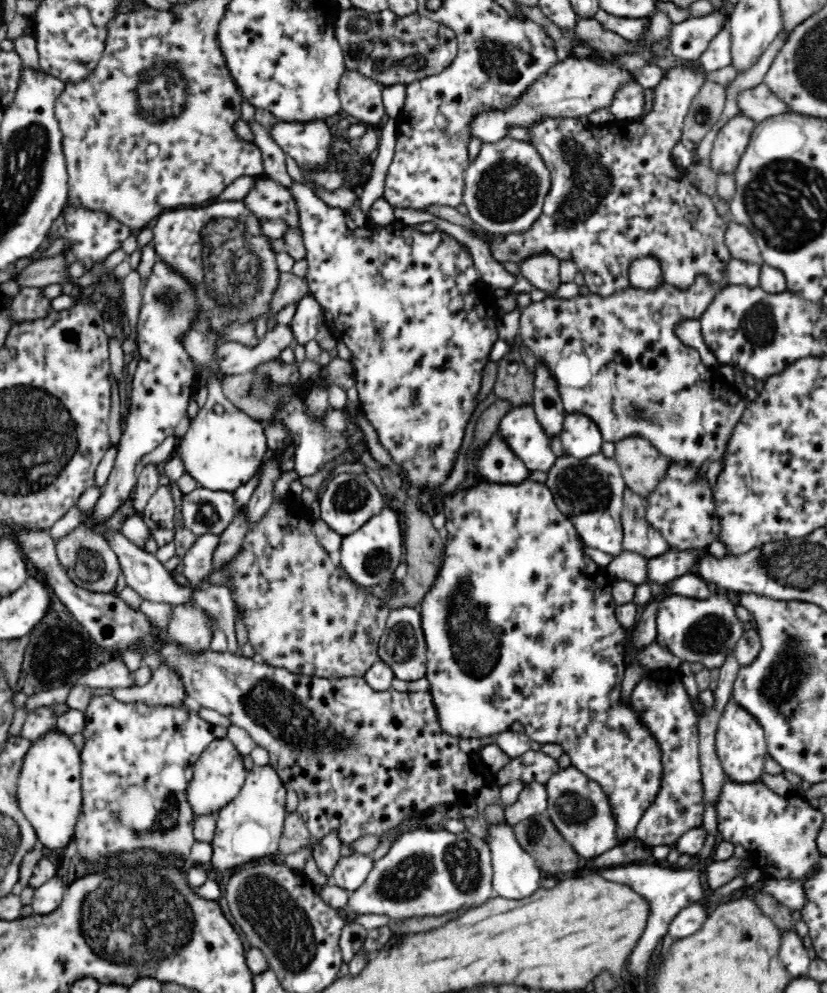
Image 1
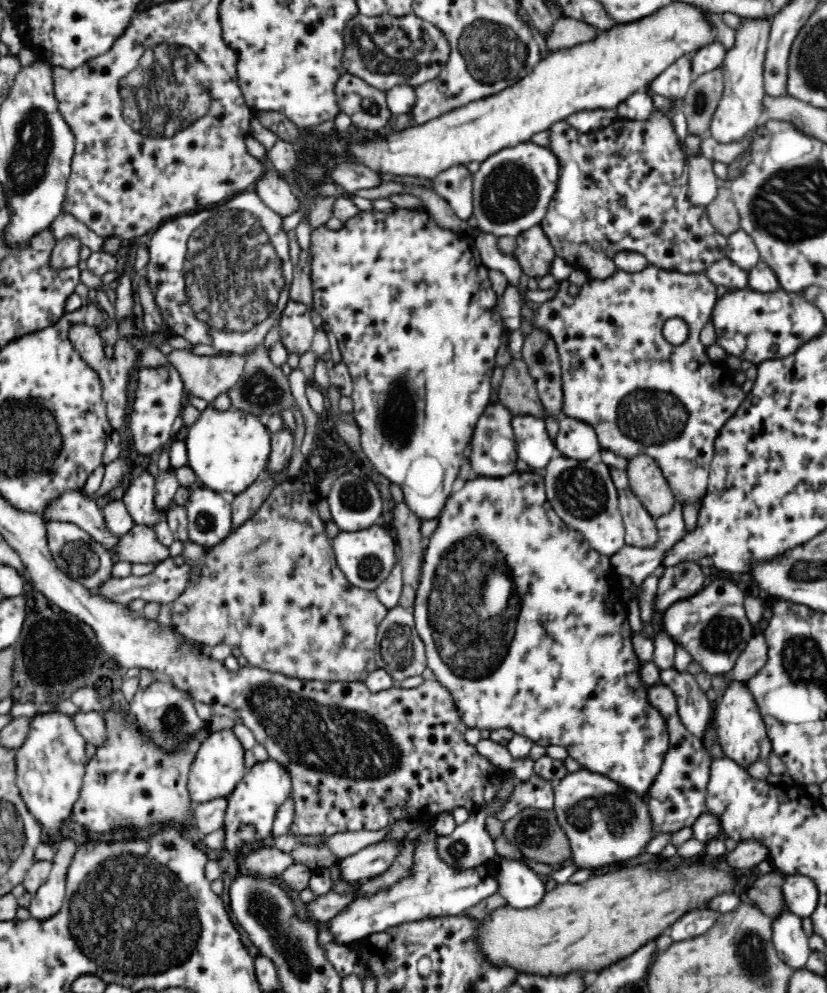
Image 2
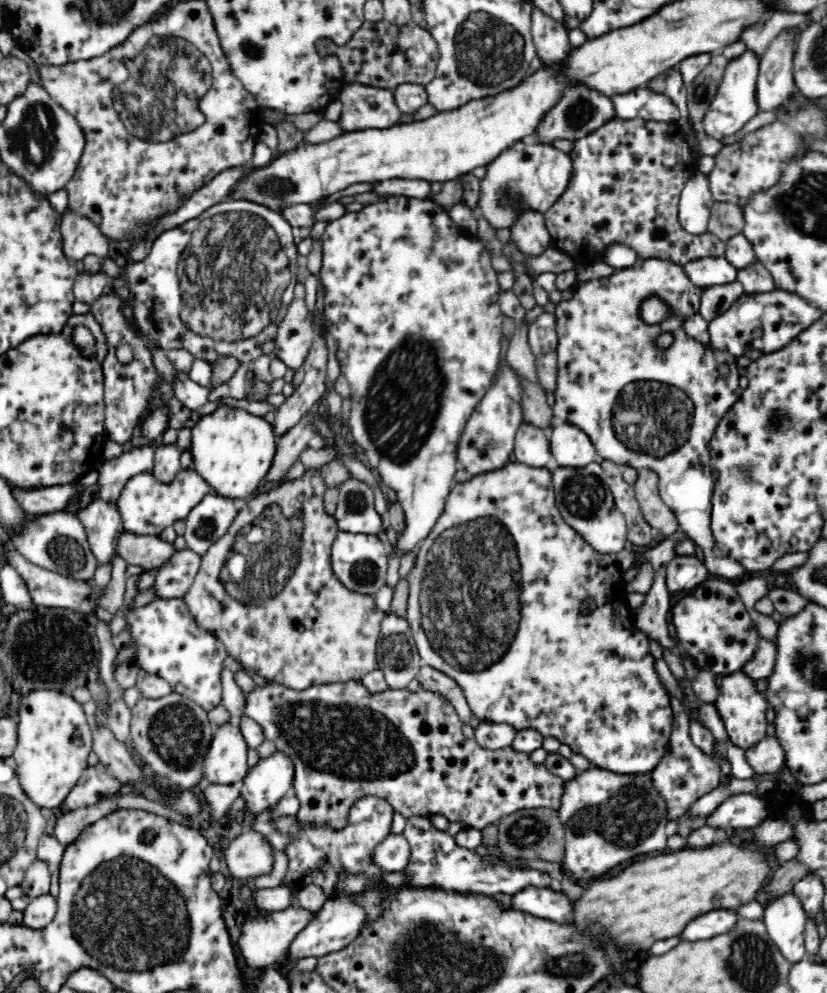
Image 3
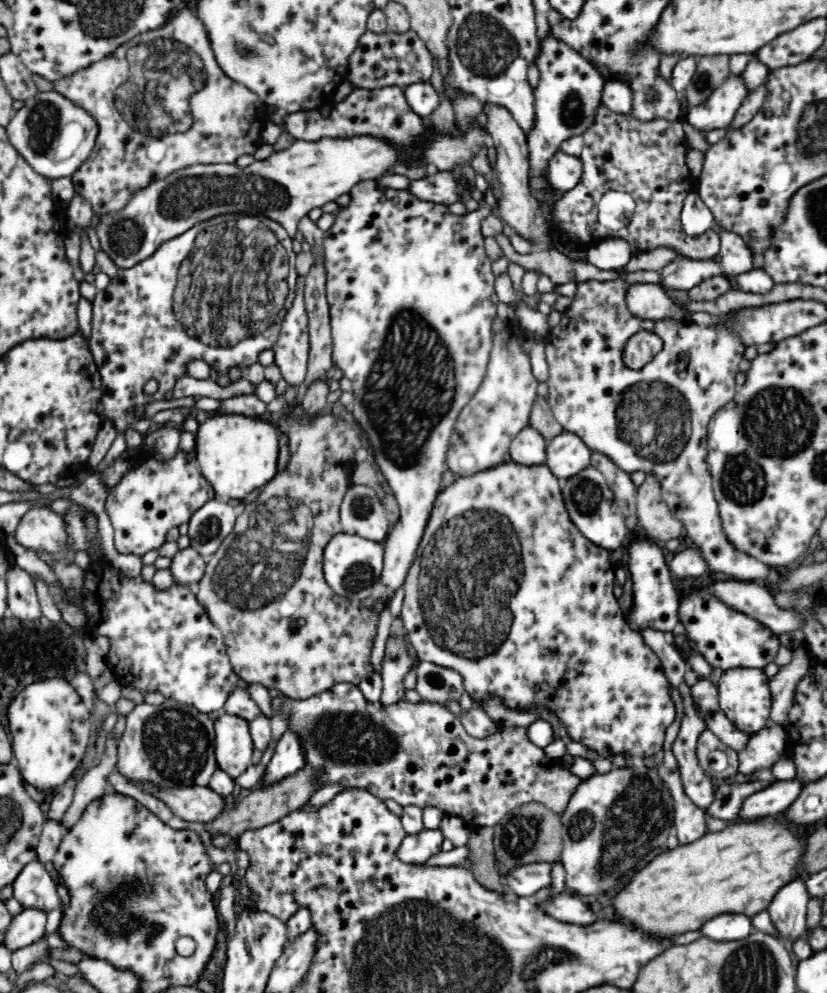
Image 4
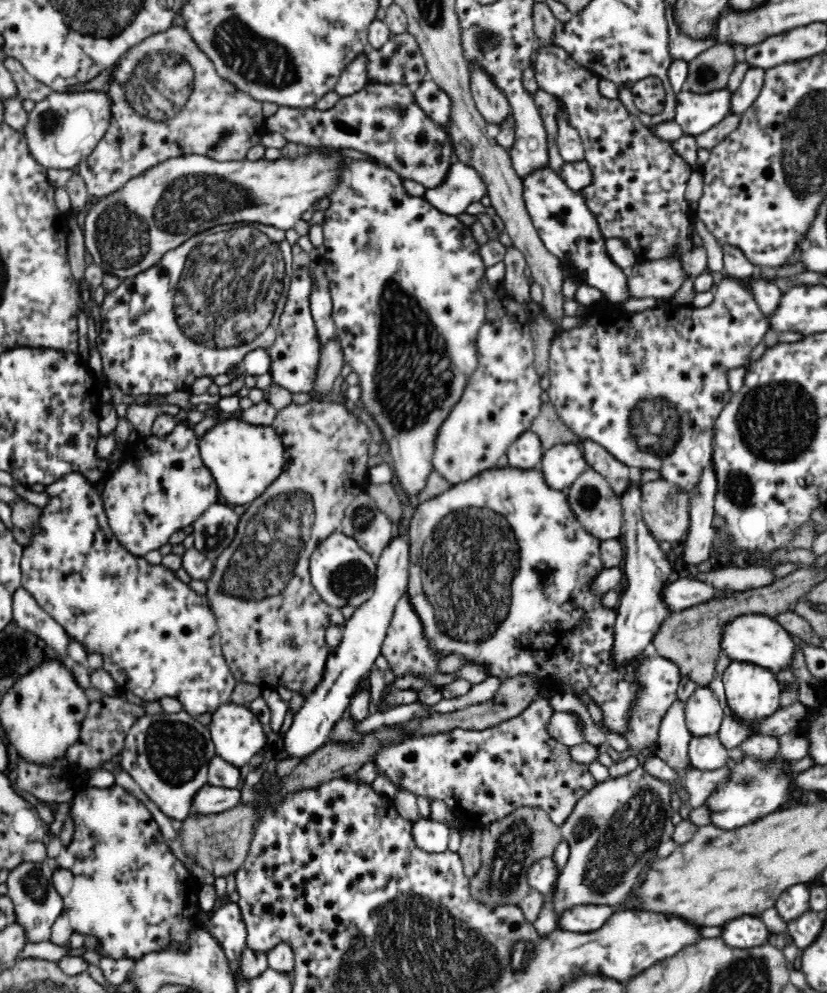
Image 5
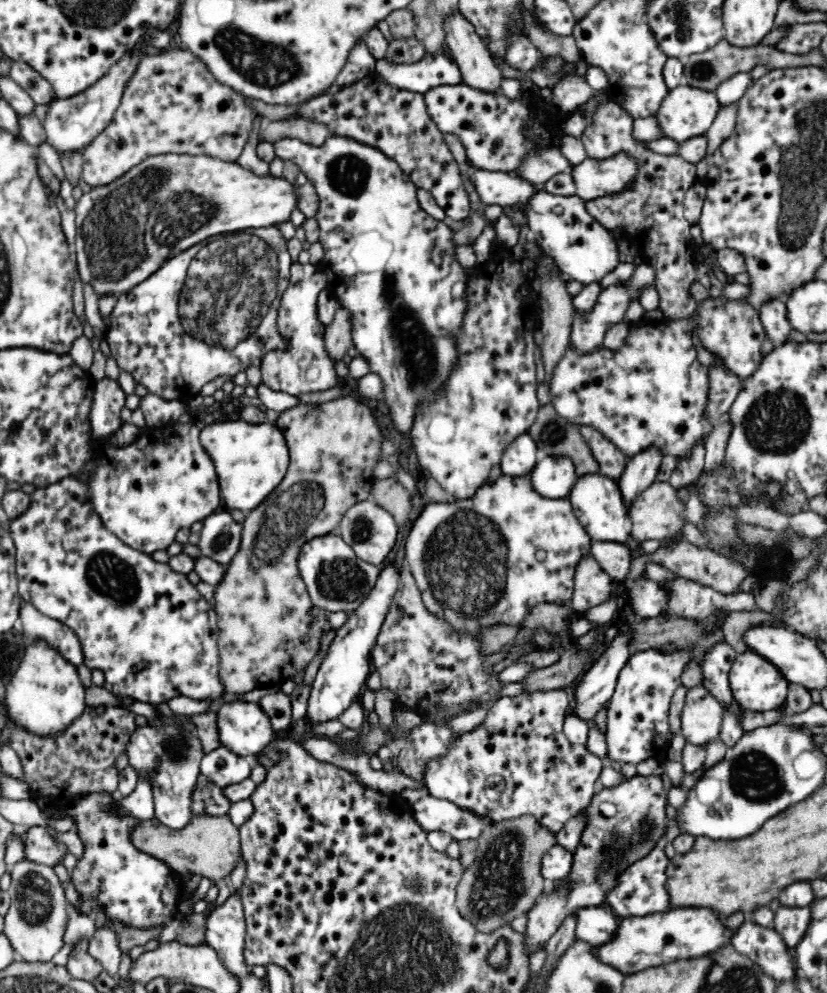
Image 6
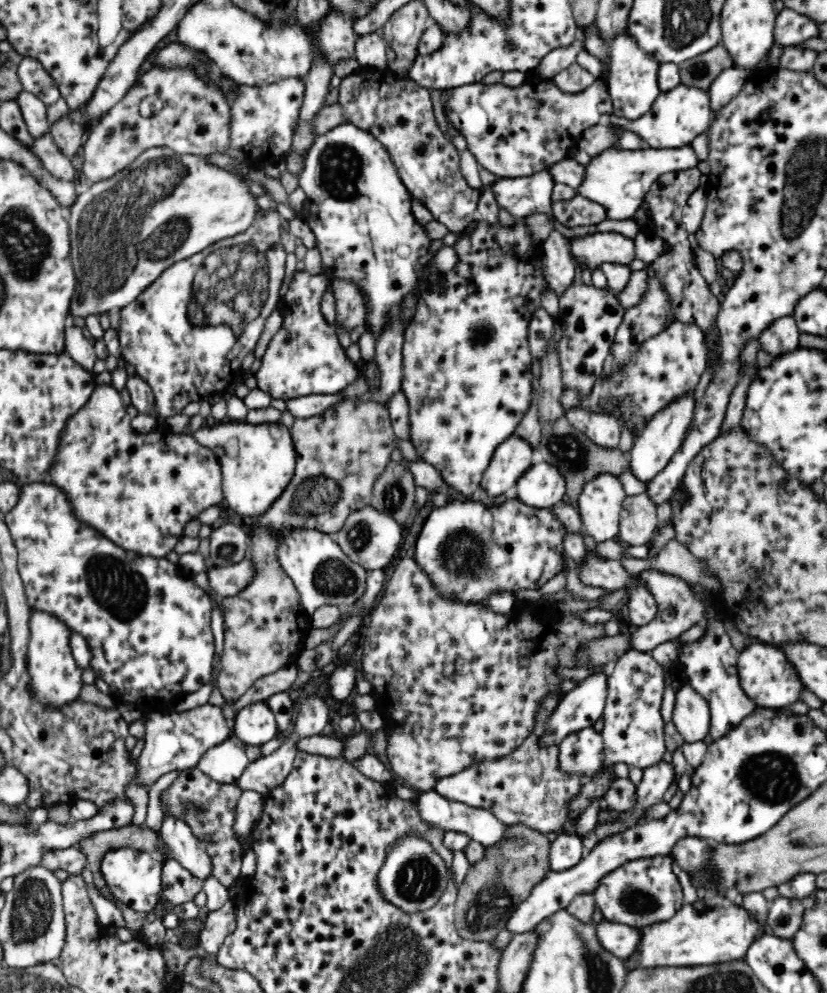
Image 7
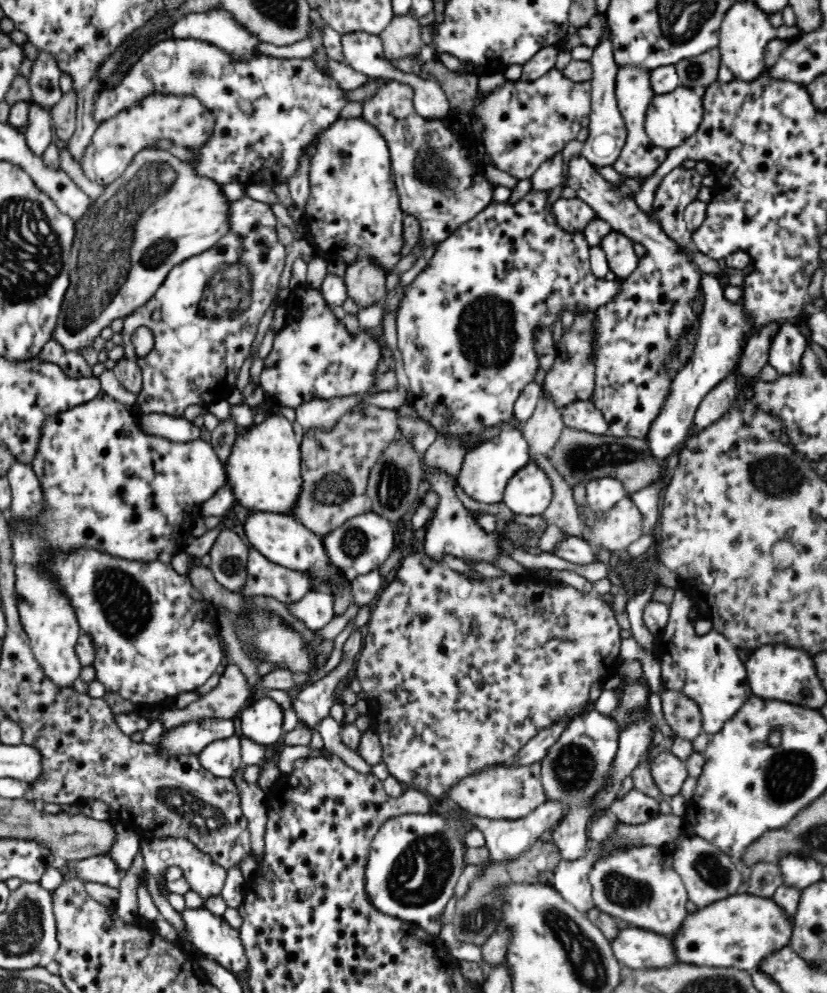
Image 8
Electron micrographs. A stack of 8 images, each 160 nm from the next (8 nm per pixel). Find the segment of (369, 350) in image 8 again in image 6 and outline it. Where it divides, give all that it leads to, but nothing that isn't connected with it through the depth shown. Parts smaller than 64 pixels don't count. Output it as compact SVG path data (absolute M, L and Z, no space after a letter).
M312 264L291 266L289 286L282 296L277 312L278 332L290 341L290 348L274 349L260 358L260 384L274 392L291 396L323 392L339 386L344 381L336 375L336 360L328 354L324 343L325 326L319 320L317 304L320 294L327 289L327 277Z

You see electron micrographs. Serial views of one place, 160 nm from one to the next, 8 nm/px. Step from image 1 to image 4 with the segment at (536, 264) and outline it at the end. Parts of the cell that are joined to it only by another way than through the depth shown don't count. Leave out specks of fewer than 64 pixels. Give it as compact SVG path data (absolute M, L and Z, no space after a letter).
M482 102L481 104L485 118L484 125L490 136L490 142L496 146L497 159L494 165L501 184L501 199L497 202L500 216L525 240L545 242L551 247L550 235L548 235L542 211L538 209L538 203L530 195L530 189L528 189L529 148L526 135L507 108L491 102Z

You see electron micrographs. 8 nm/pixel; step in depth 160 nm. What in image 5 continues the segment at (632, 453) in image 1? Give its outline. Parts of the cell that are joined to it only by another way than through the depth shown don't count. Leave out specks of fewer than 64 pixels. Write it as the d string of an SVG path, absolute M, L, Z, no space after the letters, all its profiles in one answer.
M664 478L646 481L641 491L641 515L652 537L671 544L684 540L690 532L691 495Z

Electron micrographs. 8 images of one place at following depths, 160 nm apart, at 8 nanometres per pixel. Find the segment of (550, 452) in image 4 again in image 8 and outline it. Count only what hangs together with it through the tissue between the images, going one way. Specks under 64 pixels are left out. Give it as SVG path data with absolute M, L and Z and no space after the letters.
M530 462L520 468L506 484L502 501L514 514L524 514L524 516L538 516L548 508L552 500L552 485L546 473L538 464Z

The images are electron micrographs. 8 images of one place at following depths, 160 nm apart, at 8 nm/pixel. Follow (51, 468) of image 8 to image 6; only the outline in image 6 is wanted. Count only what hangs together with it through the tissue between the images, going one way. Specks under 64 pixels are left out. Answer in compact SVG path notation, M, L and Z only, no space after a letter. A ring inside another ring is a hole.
M106 376L96 382L88 421L90 442L94 437L98 446L94 458L88 460L92 463L92 468L88 472L76 472L71 476L78 479L78 483L84 483L88 487L92 509L98 513L104 527L124 544L140 552L152 554L157 550L167 550L168 546L176 541L187 543L192 534L192 524L219 510L221 492L213 460L199 439L201 429L193 425L191 420L173 422L164 427L144 431L128 446L113 444L111 438L114 431L124 424L122 410L126 404L126 397L127 394L120 387L118 380ZM33 638L32 644L28 644L24 650L12 682L6 687L6 716L8 720L25 726L34 735L50 737L64 730L84 712L87 706L84 690L77 667L43 638Z

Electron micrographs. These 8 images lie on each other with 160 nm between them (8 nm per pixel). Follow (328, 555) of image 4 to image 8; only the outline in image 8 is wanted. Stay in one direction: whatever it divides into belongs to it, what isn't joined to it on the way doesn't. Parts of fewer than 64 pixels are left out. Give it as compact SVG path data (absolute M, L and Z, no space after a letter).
M252 510L246 516L244 522L237 523L236 526L240 526L246 534L250 543L249 548L254 547L258 553L264 555L274 564L281 564L286 568L293 568L300 572L306 572L310 569L314 575L323 575L330 569L336 569L338 573L342 571L329 564L326 551L324 551L320 540L321 536L316 536L302 523L295 522L292 514L279 515L274 512Z

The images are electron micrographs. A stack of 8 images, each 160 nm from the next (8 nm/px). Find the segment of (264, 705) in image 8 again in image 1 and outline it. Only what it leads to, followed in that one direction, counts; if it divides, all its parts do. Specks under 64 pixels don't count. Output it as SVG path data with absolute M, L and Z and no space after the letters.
M228 738L212 740L192 766L192 770L193 778L187 788L187 800L195 816L217 814L226 807L240 792L248 772L243 757Z

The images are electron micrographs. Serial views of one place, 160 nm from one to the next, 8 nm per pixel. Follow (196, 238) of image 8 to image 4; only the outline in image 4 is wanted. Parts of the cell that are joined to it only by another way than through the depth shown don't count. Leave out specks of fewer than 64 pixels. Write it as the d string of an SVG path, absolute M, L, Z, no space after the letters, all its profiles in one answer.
M357 136L352 137L351 139L323 138L314 142L295 140L286 150L274 152L268 158L255 160L252 162L252 164L245 167L240 167L236 163L200 164L198 162L198 164L184 166L184 168L180 168L180 170L172 172L172 174L168 174L168 176L164 176L164 178L156 178L156 180L152 180L148 186L144 186L144 188L138 188L136 192L132 192L132 196L128 198L128 202L126 202L126 204L124 204L120 210L112 210L112 212L108 212L108 214L97 216L94 220L93 228L99 241L100 250L105 252L108 257L112 259L118 269L122 268L123 270L134 268L136 264L140 264L140 262L148 260L148 258L153 256L154 253L160 248L161 244L172 240L174 237L180 236L183 232L186 232L186 230L190 230L194 224L204 222L204 220L208 220L208 218L214 218L218 215L234 213L244 213L248 216L262 215L282 225L290 237L294 238L299 220L303 216L306 216L310 210L313 208L321 208L324 206L324 204L328 204L328 202L336 200L338 196L346 194L352 187L354 187L354 184L358 184L360 180L379 179L382 172L384 172L386 168L390 168L390 166L393 164L394 166L398 166L398 164L400 164L398 157L396 157L396 151L394 151L394 147L392 147L390 143L386 143L384 139L378 139L378 137Z

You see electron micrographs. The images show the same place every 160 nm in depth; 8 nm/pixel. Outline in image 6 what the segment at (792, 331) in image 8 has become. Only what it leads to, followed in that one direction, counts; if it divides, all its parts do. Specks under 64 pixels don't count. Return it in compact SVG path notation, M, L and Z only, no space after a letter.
M770 300L768 304L764 304L759 310L759 320L763 325L765 337L775 347L789 341L789 335L794 328L788 321L788 311L784 302Z

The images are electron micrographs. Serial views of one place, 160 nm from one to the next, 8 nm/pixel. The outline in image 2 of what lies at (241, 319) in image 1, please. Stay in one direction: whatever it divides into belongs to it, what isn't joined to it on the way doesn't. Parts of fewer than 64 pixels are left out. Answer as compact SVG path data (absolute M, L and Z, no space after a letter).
M253 189L246 192L240 192L226 200L224 204L217 204L211 209L197 210L193 213L180 214L163 223L156 229L150 240L148 247L149 261L144 274L141 276L147 283L149 292L154 296L154 303L158 309L158 313L162 315L163 324L167 327L169 335L182 338L187 343L208 344L213 347L216 352L236 353L239 355L251 355L256 347L259 347L266 338L266 335L272 328L279 324L282 311L282 302L290 298L290 285L293 279L294 265L292 264L290 255L290 238L288 230L284 230L283 217L271 208L268 208L264 201L257 195Z

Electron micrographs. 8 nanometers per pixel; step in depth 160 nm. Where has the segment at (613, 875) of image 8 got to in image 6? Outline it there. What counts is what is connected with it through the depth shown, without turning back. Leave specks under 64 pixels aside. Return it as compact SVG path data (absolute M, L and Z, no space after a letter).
M652 848L644 858L636 860L632 866L619 877L619 884L608 890L604 904L619 920L631 916L646 916L652 913L667 913L674 908L671 904L670 893L665 887L668 884L666 875L669 859L664 850Z

